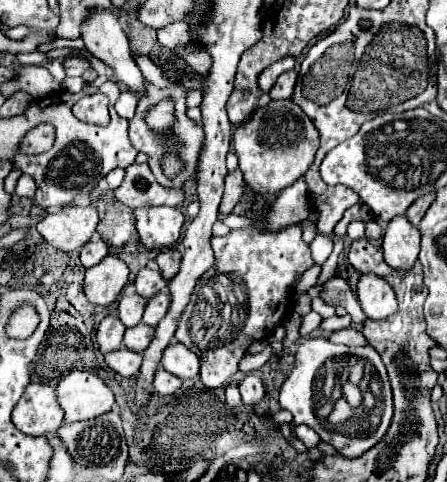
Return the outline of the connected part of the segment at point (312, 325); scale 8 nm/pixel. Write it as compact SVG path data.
M309 312L307 316L303 316L303 324L301 324L301 330L299 330L299 332L301 332L301 336L303 336L303 338L307 338L313 330L317 330L317 328L319 328L321 320L323 320L323 318L321 318L317 312Z

